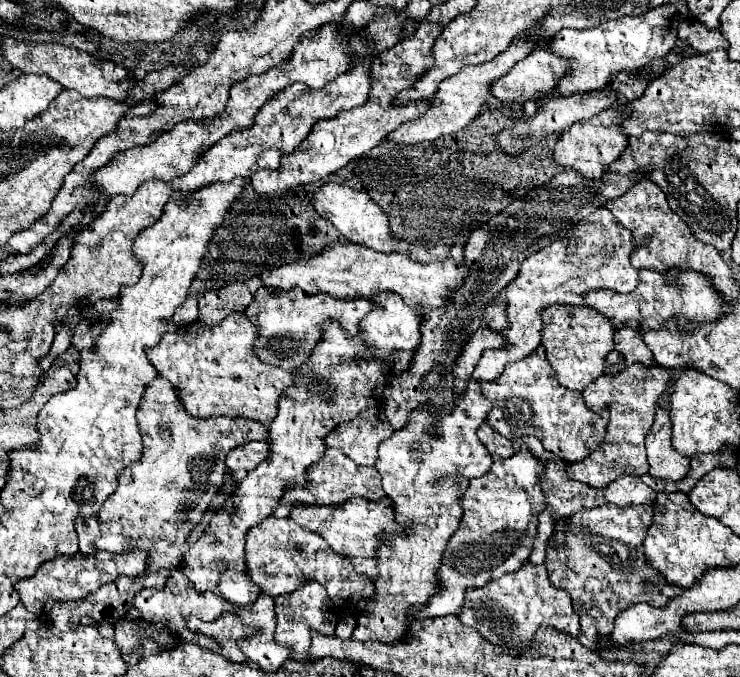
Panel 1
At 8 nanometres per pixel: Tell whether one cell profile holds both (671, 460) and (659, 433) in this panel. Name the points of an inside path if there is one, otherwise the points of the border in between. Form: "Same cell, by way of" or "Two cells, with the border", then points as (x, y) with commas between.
Same cell, by way of (656, 450)

